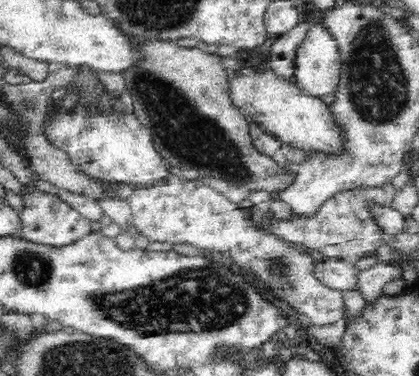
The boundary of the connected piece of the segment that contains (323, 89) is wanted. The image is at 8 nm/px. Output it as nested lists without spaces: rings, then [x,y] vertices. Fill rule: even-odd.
[[[313,20],[295,57],[297,88],[311,97],[318,98],[334,93],[340,83],[341,67],[343,67],[343,60],[341,60],[337,40],[328,32],[324,24],[314,24]]]

